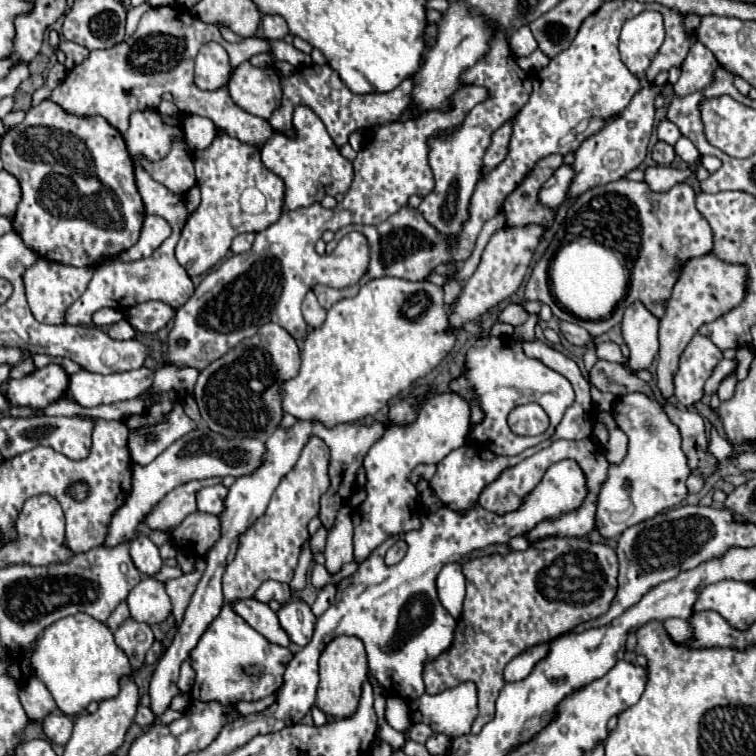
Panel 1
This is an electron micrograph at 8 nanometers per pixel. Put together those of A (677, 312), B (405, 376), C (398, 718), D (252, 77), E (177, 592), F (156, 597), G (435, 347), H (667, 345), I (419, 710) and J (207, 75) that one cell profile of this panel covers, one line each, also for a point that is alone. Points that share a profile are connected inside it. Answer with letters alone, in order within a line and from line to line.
A H
B G
C
D
E
F
I
J

